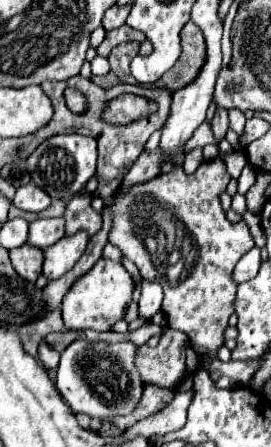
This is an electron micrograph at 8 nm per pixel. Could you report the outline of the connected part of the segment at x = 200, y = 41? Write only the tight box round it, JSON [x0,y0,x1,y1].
[152,21,206,93]

